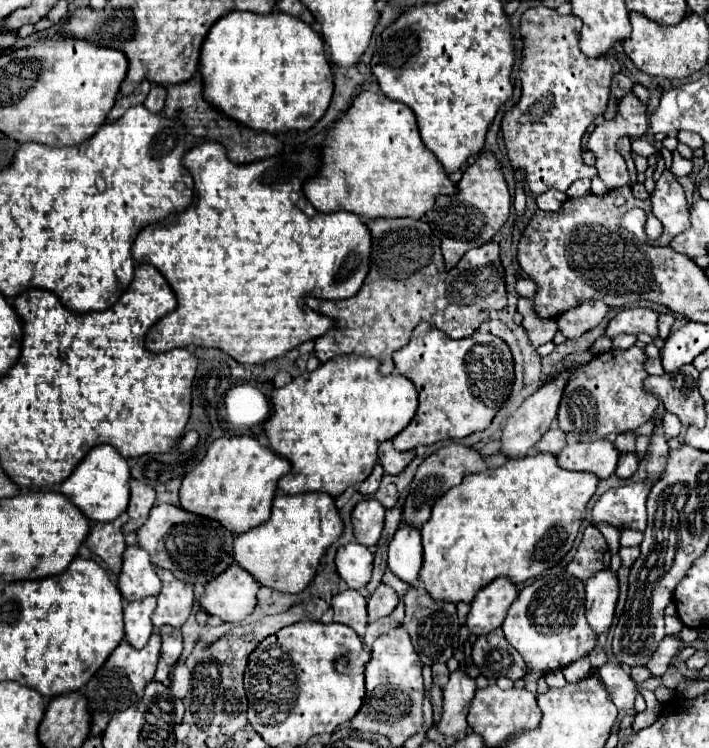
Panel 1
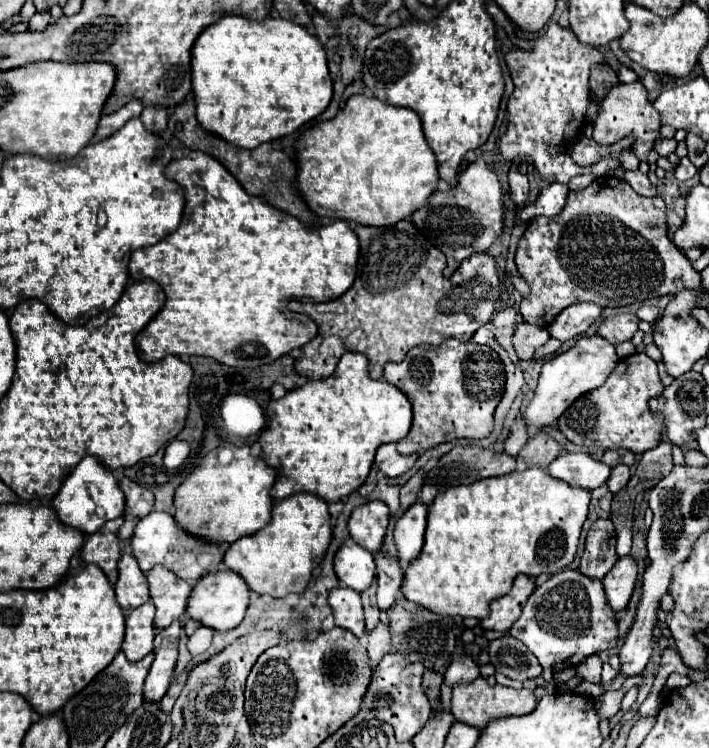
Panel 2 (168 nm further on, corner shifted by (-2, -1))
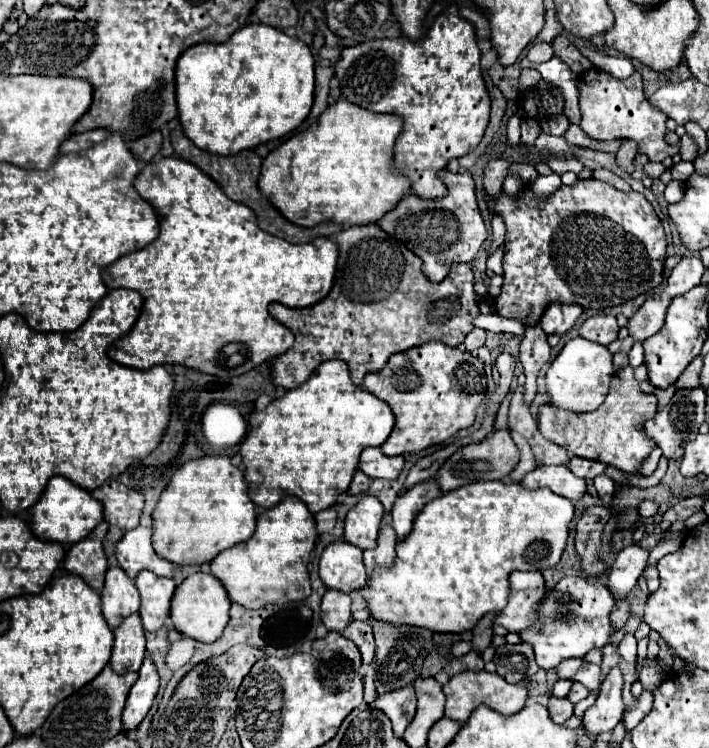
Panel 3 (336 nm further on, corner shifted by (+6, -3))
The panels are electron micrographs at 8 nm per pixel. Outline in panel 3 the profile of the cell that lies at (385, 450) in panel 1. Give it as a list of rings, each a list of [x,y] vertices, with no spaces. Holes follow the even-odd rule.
[[[366,447],[360,455],[358,469],[372,479],[376,477],[394,479],[400,475],[402,465],[404,465],[404,457],[388,457],[380,451],[380,447]]]

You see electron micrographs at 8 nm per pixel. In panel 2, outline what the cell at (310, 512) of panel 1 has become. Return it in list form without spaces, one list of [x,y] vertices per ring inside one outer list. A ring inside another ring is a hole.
[[[298,493],[298,495],[290,495],[274,503],[272,519],[262,531],[234,541],[224,553],[224,565],[230,571],[238,573],[248,583],[250,591],[256,591],[258,595],[286,597],[288,593],[302,593],[306,589],[306,585],[312,579],[312,569],[322,561],[330,545],[330,539],[332,539],[332,525],[330,525],[328,503],[324,503],[312,493]]]

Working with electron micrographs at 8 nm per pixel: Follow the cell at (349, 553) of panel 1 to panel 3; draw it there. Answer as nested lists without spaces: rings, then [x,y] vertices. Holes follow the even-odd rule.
[[[338,539],[326,547],[320,559],[320,579],[326,587],[342,593],[352,593],[368,583],[362,551],[344,539]]]

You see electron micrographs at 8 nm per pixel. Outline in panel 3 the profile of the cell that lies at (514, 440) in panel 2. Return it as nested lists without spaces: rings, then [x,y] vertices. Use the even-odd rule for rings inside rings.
[[[540,325],[526,327],[524,339],[520,343],[520,361],[524,365],[526,385],[524,385],[524,403],[530,405],[536,397],[536,375],[540,367],[550,359],[550,345],[546,343],[546,333]]]

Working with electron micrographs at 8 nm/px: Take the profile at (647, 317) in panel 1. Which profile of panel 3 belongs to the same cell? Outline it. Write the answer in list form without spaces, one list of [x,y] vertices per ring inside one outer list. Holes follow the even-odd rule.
[[[594,315],[580,327],[580,337],[600,345],[610,345],[618,337],[618,331],[620,327],[614,315]]]

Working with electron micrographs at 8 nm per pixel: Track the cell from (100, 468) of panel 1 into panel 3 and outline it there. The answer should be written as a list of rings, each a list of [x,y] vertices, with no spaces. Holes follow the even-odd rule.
[[[56,475],[48,481],[46,493],[40,497],[38,505],[30,509],[30,523],[34,525],[34,533],[48,541],[62,541],[62,543],[78,543],[86,537],[100,521],[104,519],[102,501],[94,499],[90,491],[78,487],[64,475]]]

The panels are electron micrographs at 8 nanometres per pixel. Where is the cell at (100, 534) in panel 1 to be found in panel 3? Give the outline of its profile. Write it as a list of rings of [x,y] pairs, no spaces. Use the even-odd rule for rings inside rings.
[[[102,521],[86,539],[68,547],[66,561],[64,561],[64,567],[70,573],[86,579],[96,593],[102,591],[104,575],[108,569],[108,559],[102,547],[106,533],[108,533],[108,523]]]

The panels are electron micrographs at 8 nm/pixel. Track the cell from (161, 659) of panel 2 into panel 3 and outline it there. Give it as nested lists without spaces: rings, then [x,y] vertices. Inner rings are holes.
[[[150,655],[144,657],[138,673],[140,673],[140,677],[134,683],[134,687],[130,689],[130,695],[128,695],[128,701],[124,707],[124,715],[122,715],[124,729],[136,729],[142,723],[142,719],[150,711],[154,697],[158,693],[158,687],[160,687],[160,677],[158,677],[156,665]]]

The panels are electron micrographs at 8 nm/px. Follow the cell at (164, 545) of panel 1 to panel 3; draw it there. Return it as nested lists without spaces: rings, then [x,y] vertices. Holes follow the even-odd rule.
[[[142,525],[128,531],[118,541],[116,557],[118,557],[118,565],[126,571],[130,579],[134,579],[142,569],[174,579],[176,571],[182,569],[180,565],[158,557],[158,553],[152,547],[152,527],[142,527]]]

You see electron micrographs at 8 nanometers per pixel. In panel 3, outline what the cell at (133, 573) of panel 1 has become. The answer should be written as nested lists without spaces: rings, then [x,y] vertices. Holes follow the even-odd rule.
[[[110,567],[102,589],[104,619],[112,629],[116,629],[120,621],[124,621],[132,613],[138,613],[138,609],[140,609],[140,593],[134,581],[120,567]]]

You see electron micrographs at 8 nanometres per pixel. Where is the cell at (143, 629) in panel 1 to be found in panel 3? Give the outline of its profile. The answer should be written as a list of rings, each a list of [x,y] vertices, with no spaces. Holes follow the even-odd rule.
[[[134,613],[126,617],[116,629],[114,629],[114,649],[112,649],[112,667],[116,673],[126,671],[138,671],[140,663],[146,653],[146,641],[144,641],[144,627],[140,623],[140,615]]]

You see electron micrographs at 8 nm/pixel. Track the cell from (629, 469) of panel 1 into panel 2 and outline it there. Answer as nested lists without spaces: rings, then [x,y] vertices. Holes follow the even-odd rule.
[[[616,465],[616,467],[612,469],[610,479],[606,481],[606,485],[608,485],[608,489],[610,489],[612,493],[618,493],[618,491],[628,483],[628,479],[630,479],[630,469],[628,469],[626,465]]]

